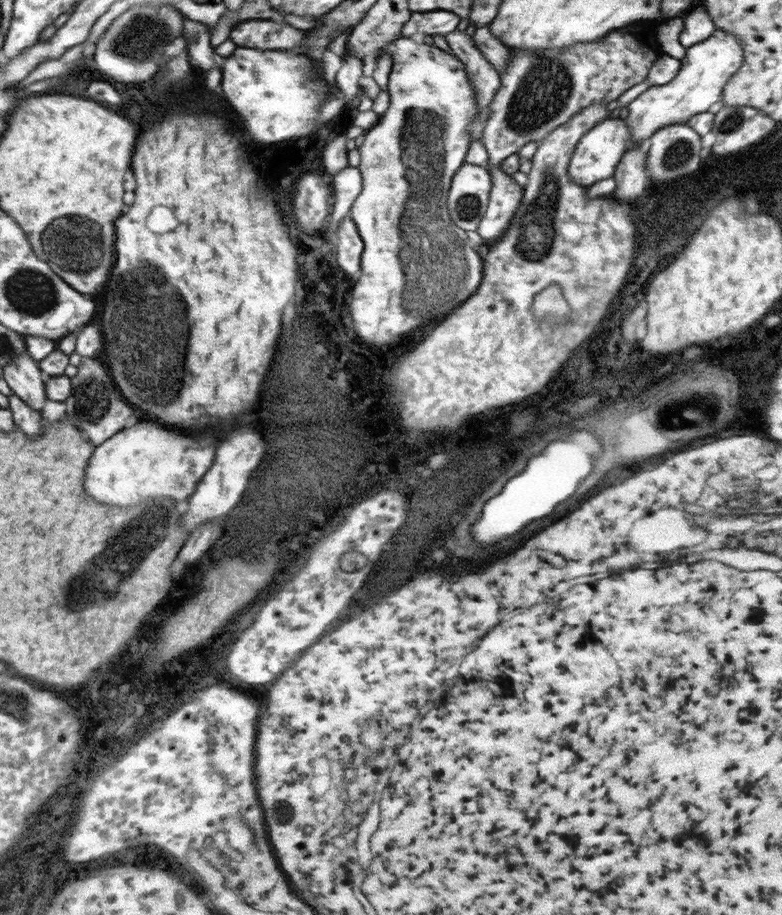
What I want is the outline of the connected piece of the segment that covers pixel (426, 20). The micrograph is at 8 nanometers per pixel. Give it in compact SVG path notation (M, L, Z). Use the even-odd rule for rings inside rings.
M433 10L432 12L413 12L402 26L402 37L426 34L445 36L456 30L461 18L449 10Z

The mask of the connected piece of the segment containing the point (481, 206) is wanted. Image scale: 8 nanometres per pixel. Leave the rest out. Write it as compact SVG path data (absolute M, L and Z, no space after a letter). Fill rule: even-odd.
M466 163L460 167L451 182L448 208L454 223L464 232L472 232L486 213L493 181L483 166Z

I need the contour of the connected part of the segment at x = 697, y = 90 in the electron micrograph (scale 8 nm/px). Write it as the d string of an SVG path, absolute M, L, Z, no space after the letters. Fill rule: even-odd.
M716 29L710 38L687 48L679 73L668 84L652 86L628 104L626 124L632 130L630 145L648 142L656 130L670 124L687 124L706 111L715 110L730 77L745 64L745 51L738 36Z

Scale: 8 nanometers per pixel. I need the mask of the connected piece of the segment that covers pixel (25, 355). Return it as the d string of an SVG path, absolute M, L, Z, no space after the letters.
M22 352L20 358L5 367L5 379L13 392L26 400L32 408L44 410L48 404L47 377L41 364L30 352Z

